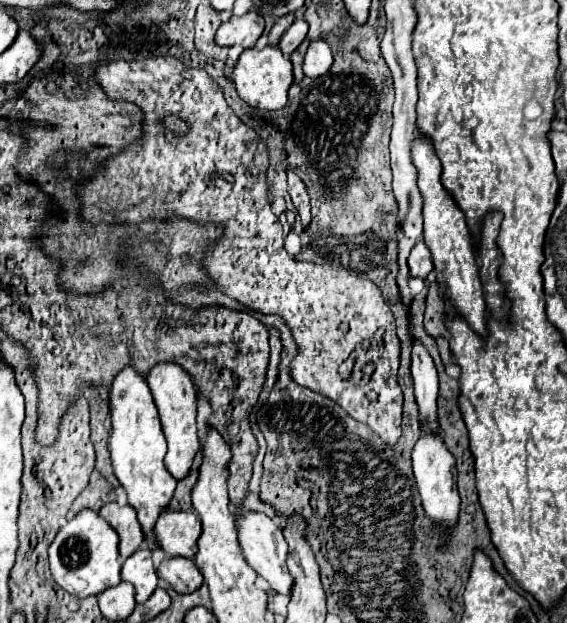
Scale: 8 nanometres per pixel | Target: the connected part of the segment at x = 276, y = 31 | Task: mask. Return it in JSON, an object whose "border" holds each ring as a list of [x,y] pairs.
{"border":[[[283,16],[283,18],[271,28],[271,32],[269,32],[269,44],[271,44],[271,46],[277,46],[277,44],[279,44],[283,32],[293,24],[293,20],[295,20],[295,16]]]}

